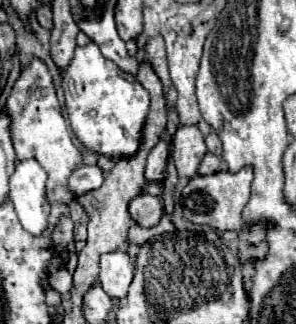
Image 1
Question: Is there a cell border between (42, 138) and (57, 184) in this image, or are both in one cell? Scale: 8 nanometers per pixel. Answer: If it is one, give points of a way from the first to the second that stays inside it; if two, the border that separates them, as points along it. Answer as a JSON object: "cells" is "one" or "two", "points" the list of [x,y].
{"cells":"one","points":[[61,161]]}

